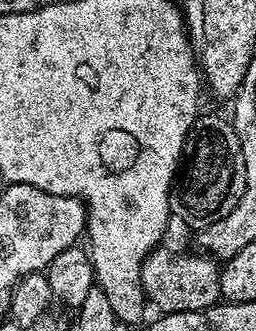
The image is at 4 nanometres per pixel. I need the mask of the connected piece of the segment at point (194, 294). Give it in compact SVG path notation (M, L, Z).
M155 248L144 260L142 265L142 290L147 299L162 314L176 312L196 312L206 310L210 306L219 305L222 293L220 292L220 276L222 275L219 263L205 253L190 254L185 258L174 250Z

